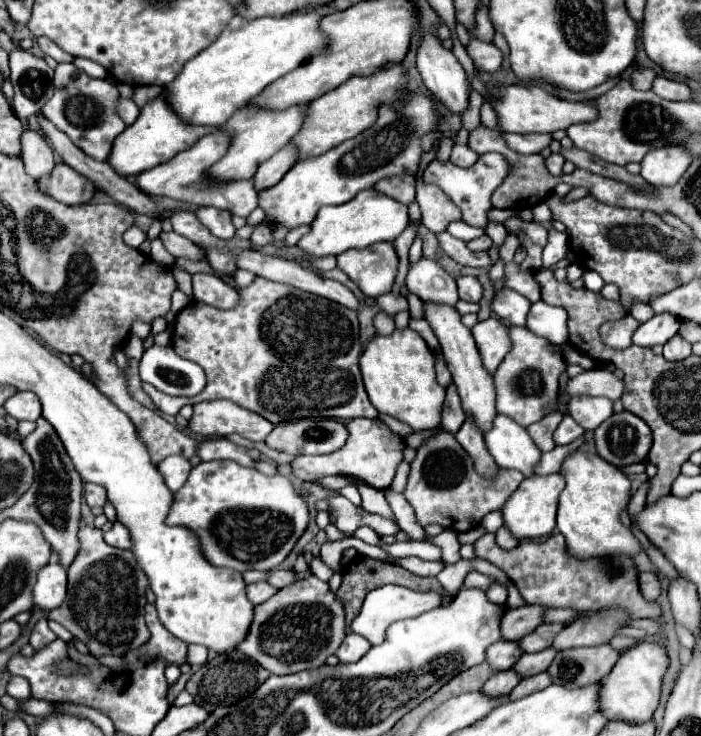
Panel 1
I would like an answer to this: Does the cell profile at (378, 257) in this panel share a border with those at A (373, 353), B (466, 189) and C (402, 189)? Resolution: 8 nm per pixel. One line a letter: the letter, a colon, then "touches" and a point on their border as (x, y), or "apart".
A: apart
B: apart
C: apart

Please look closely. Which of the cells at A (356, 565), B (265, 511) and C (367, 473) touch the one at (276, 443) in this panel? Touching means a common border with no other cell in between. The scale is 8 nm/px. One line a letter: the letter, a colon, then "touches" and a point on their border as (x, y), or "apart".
A: apart
B: apart
C: touches (332, 451)

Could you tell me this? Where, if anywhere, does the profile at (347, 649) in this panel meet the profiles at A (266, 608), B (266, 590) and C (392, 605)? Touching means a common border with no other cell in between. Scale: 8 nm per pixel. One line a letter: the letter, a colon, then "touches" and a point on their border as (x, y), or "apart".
A: touches (341, 642)
B: apart
C: touches (360, 636)

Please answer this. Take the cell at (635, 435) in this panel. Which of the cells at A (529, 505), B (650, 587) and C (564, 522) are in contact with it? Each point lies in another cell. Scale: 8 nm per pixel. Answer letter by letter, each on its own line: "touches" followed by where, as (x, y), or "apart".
A: apart
B: apart
C: touches (605, 459)

